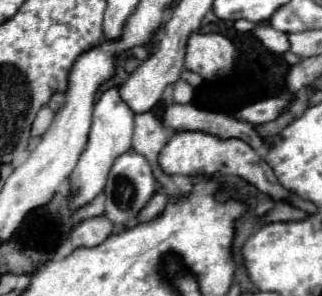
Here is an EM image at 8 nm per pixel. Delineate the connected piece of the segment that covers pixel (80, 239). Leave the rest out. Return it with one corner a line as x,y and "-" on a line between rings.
105,215
91,217
73,229
71,243
73,247
97,247
113,233
113,229
115,225

